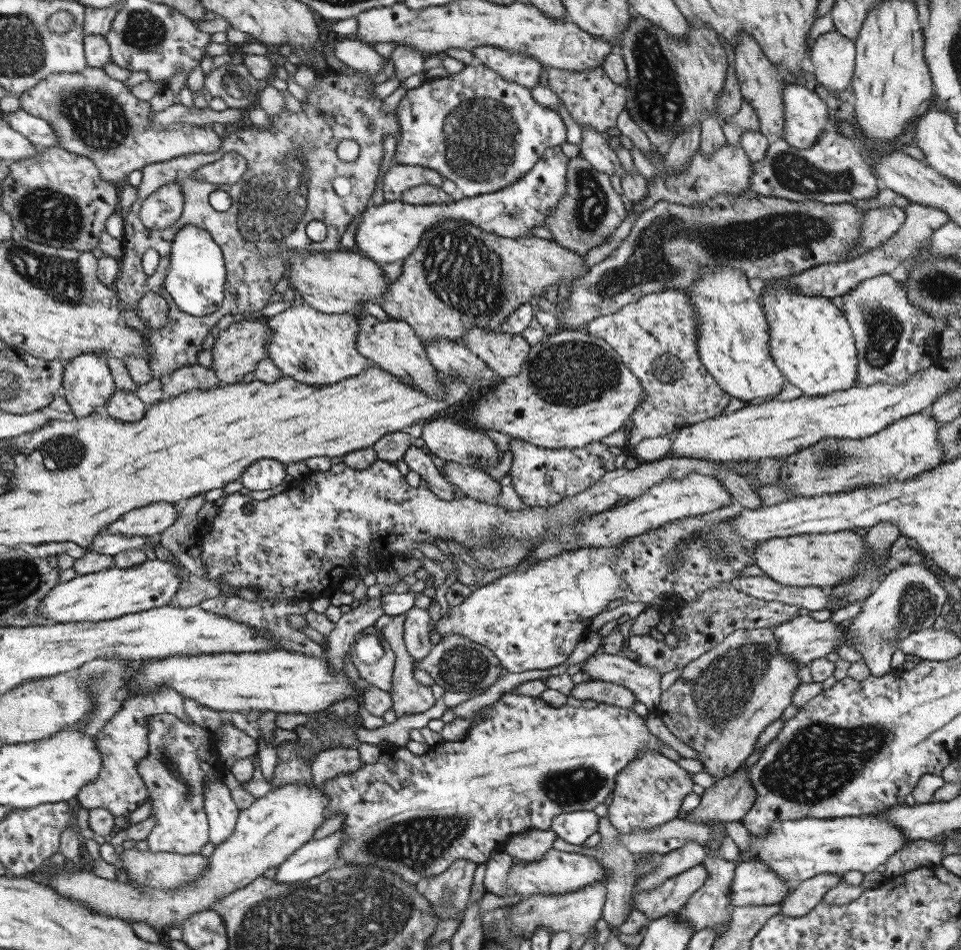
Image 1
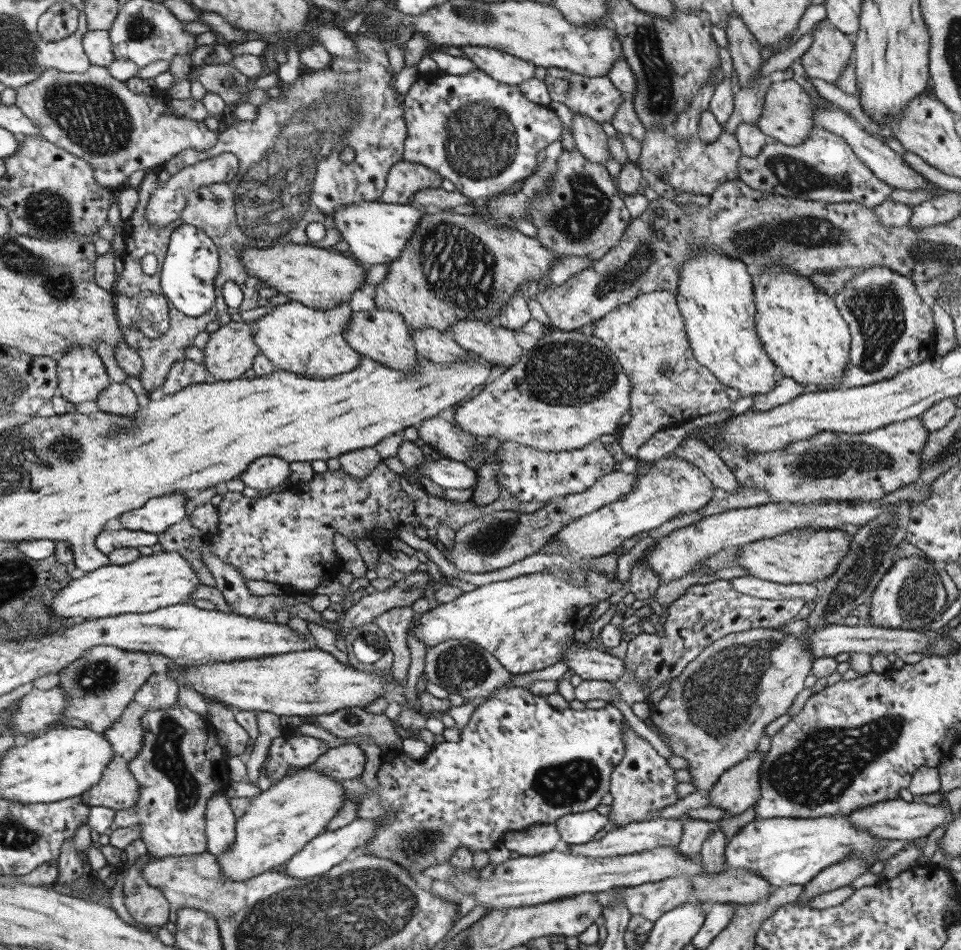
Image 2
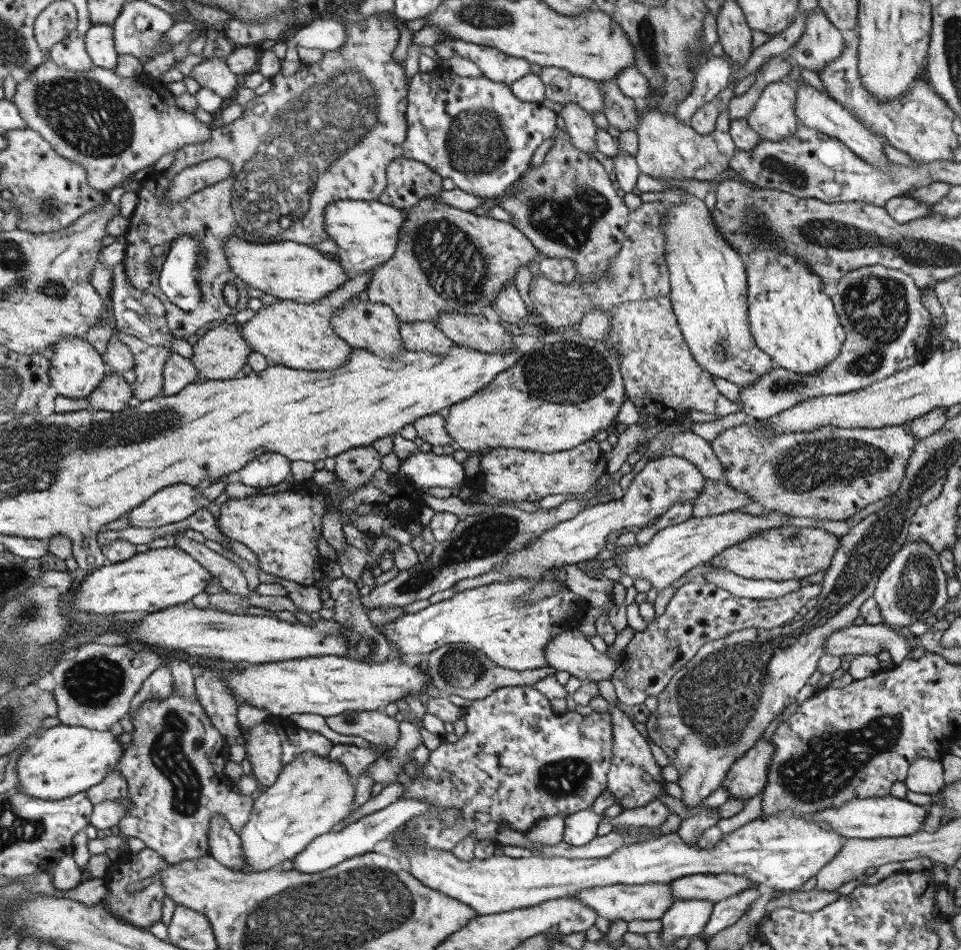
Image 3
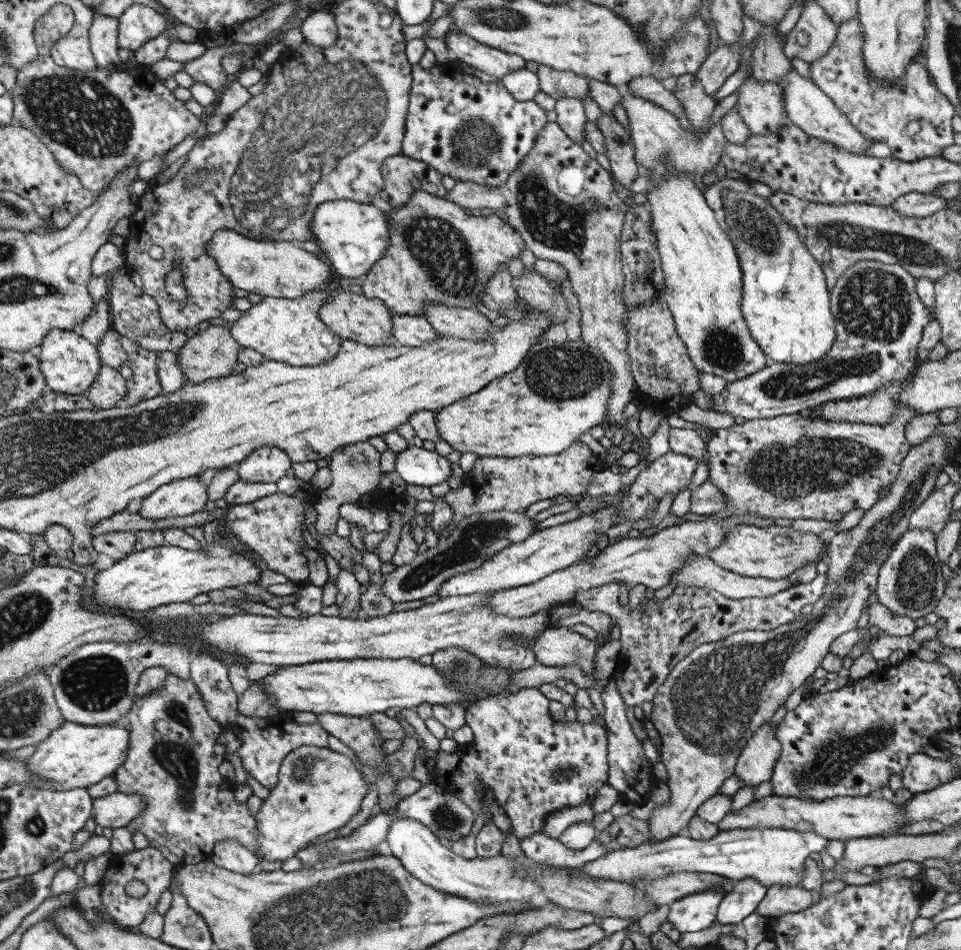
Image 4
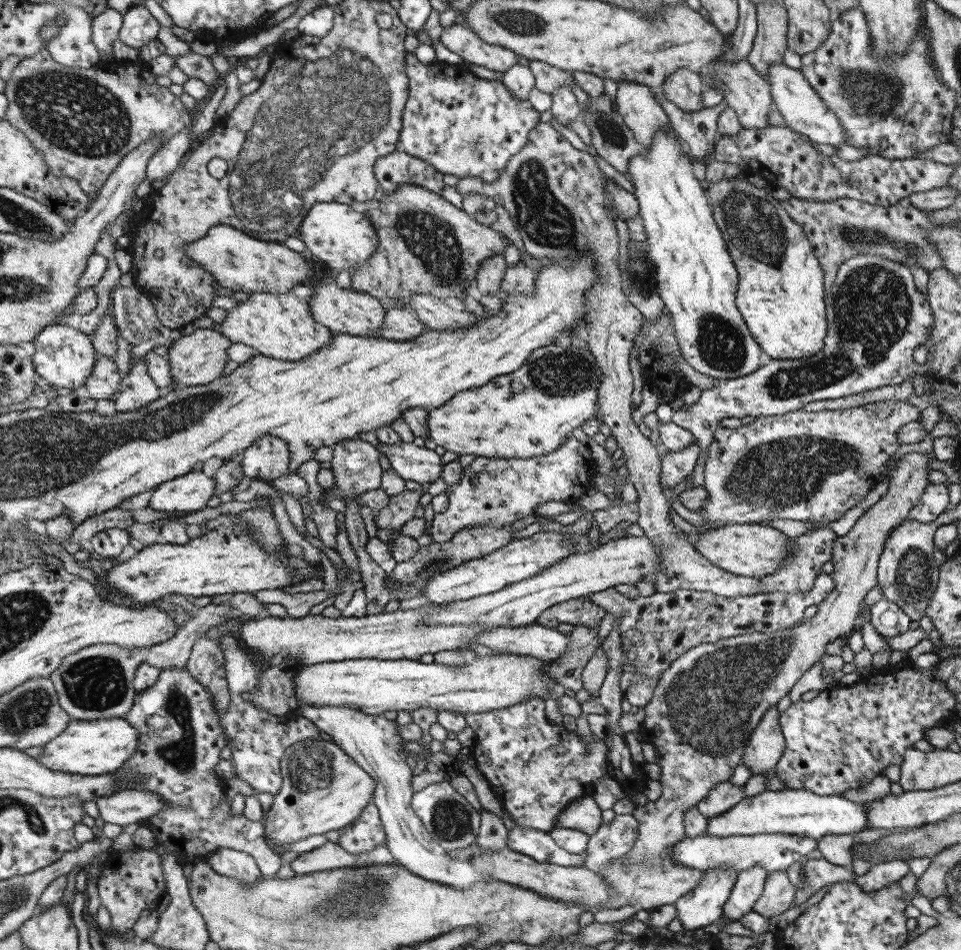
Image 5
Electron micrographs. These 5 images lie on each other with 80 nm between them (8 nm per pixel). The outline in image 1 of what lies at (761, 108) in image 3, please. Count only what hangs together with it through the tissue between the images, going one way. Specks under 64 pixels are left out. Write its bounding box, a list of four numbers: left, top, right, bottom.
[780,82,833,149]

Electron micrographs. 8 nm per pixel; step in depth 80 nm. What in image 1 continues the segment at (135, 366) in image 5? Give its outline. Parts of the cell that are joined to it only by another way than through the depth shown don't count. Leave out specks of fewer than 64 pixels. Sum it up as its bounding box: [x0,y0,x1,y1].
[114,68,400,379]

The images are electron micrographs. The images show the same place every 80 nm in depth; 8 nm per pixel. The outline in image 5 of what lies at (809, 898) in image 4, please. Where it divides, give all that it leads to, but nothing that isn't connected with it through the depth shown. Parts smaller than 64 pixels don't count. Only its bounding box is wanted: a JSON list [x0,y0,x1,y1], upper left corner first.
[751,871,794,916]

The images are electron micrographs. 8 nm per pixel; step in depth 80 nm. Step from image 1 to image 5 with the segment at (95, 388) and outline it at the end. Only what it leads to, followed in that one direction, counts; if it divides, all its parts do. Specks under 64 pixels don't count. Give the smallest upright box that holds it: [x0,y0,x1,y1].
[32,323,99,392]

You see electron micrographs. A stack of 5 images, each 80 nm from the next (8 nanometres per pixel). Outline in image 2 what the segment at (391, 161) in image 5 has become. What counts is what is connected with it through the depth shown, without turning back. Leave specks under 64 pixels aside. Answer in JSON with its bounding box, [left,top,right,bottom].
[379,161,441,205]

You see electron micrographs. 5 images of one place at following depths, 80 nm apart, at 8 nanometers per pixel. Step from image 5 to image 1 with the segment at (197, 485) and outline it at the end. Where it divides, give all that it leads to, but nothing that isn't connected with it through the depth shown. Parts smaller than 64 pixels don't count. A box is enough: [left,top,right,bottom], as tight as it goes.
[109,502,178,538]

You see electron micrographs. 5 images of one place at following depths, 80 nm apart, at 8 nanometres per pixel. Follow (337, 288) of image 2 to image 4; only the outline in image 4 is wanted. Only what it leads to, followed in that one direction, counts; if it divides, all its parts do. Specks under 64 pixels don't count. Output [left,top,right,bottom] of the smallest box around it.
[205,230,333,298]

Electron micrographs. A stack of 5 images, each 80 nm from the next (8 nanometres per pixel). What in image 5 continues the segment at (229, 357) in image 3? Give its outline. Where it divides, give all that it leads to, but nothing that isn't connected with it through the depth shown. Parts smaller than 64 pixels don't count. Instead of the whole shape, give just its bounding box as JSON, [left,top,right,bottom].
[167,328,231,389]

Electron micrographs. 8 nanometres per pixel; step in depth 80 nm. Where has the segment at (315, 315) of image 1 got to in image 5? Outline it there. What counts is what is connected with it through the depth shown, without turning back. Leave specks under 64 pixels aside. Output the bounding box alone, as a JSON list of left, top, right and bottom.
[219,286,331,361]

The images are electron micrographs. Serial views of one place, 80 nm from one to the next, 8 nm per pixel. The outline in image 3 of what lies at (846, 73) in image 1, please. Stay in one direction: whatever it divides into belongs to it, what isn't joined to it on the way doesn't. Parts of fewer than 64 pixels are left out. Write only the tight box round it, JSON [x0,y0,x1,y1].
[785,11,845,73]

